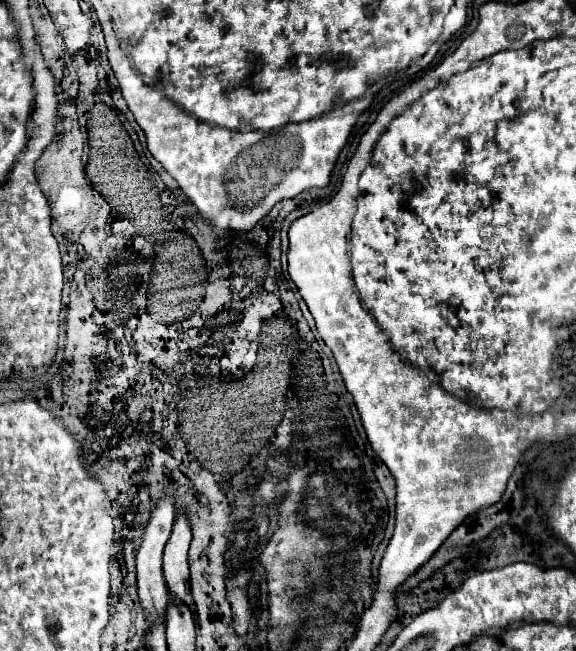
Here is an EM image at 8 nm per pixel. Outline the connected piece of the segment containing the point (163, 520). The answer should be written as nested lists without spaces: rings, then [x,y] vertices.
[[[163,495],[155,507],[151,509],[151,517],[145,525],[141,547],[137,551],[137,587],[139,587],[139,601],[143,609],[147,611],[147,617],[159,617],[159,621],[165,621],[165,609],[167,609],[167,585],[161,569],[161,557],[163,557],[163,547],[169,539],[169,533],[173,529],[173,519],[175,519],[175,499],[169,495]]]

